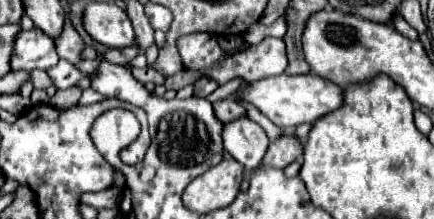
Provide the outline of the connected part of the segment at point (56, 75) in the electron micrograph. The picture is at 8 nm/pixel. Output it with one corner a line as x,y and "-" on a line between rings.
60,60
56,66
48,68
48,70
46,70
46,74
50,76
52,84
54,84
58,90
66,90
66,88
74,86
80,78
92,78
92,76
94,76
94,73
84,74
82,72
78,72
78,70
76,70
76,66
72,66
72,64
64,62
64,60

